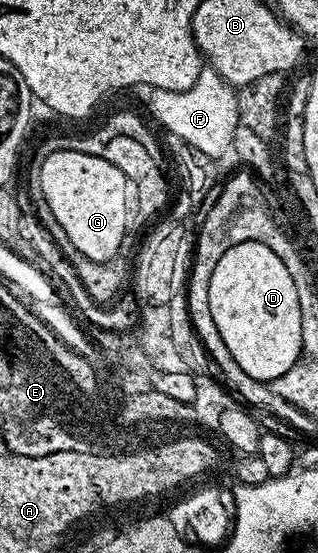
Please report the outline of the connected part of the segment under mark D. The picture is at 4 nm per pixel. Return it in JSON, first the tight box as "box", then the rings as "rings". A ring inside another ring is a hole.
{"box":[208,241,302,383],"rings":[[[242,241],[234,243],[216,263],[212,271],[212,279],[208,287],[208,307],[212,307],[212,323],[216,331],[220,331],[220,339],[224,339],[224,349],[236,363],[240,363],[255,383],[269,383],[284,371],[291,369],[302,354],[302,319],[300,299],[296,295],[296,283],[290,274],[291,266],[280,263],[280,255],[270,249],[266,241]]]}

